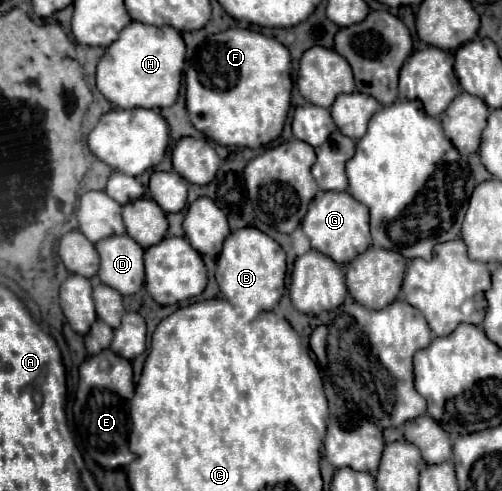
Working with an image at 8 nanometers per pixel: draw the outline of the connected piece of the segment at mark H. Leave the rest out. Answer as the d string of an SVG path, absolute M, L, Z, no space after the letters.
M133 22L105 50L97 66L97 88L117 108L165 108L177 100L183 64L185 42L175 28Z

